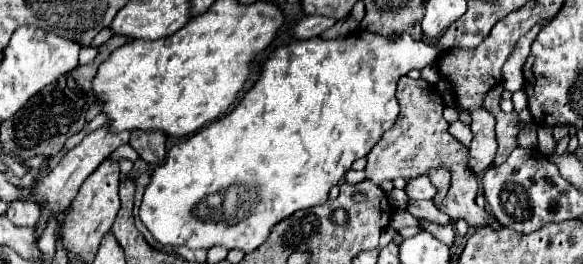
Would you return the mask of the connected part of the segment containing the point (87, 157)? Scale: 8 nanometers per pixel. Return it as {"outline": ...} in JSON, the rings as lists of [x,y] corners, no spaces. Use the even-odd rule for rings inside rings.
{"outline":[[[104,123],[100,129],[88,133],[74,149],[70,149],[70,151],[60,159],[60,163],[58,163],[48,175],[44,175],[44,177],[38,181],[38,185],[34,187],[36,201],[38,201],[38,203],[48,201],[48,207],[42,205],[42,219],[40,219],[40,223],[36,225],[36,237],[42,233],[48,215],[50,215],[50,213],[58,215],[62,209],[68,209],[68,207],[70,207],[70,201],[76,197],[76,193],[78,193],[80,185],[84,183],[84,179],[86,179],[112,151],[116,151],[120,145],[126,145],[128,139],[130,139],[130,135],[132,135],[132,131],[110,133],[110,123]]]}

